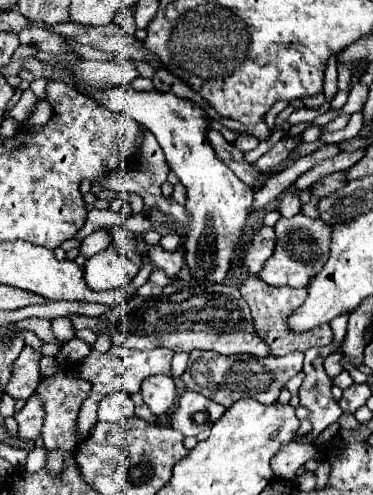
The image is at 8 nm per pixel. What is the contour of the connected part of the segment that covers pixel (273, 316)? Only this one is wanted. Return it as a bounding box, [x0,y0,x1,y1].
[240,277,334,357]

